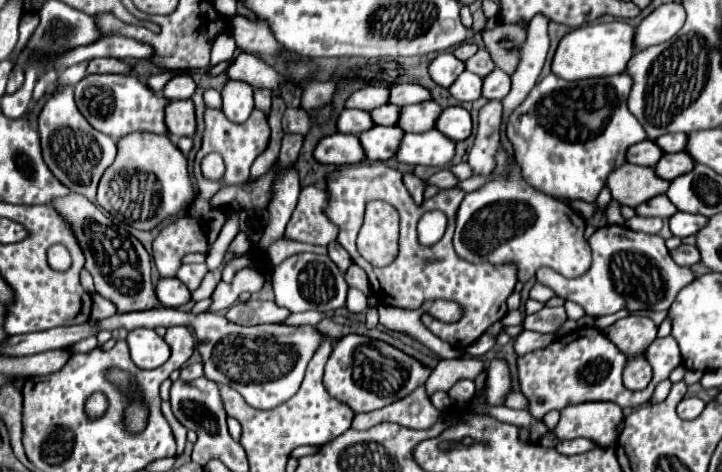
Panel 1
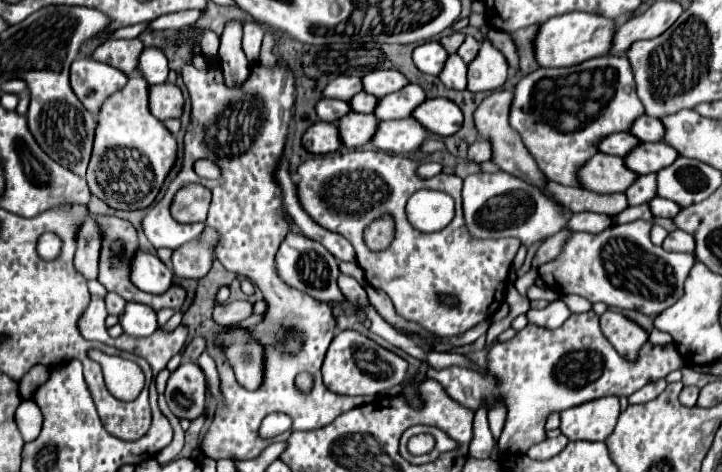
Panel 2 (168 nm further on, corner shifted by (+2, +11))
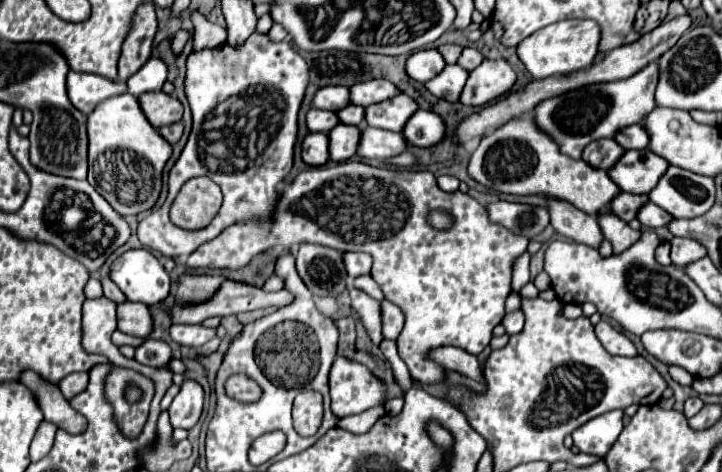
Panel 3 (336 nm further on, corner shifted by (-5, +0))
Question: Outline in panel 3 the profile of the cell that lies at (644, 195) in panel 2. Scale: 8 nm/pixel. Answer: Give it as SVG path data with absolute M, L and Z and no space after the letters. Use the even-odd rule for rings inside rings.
M620 193L620 195L608 205L608 209L610 209L612 213L616 213L616 215L618 215L620 219L624 219L624 221L632 221L632 219L636 219L640 207L646 205L648 201L650 201L648 195L628 195L628 193Z

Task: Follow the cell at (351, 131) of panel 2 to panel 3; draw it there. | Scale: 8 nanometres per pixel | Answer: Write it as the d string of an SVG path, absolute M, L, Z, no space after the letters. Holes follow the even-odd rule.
M344 123L336 125L334 131L328 135L330 137L330 159L336 163L342 163L354 157L360 145L360 135L362 135L362 129L356 125L344 125Z

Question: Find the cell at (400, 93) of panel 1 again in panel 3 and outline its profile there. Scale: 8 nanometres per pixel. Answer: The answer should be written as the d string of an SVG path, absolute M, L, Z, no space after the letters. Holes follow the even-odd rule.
M374 79L374 81L364 81L364 83L356 83L352 89L352 103L354 105L362 105L368 107L372 103L380 103L384 99L392 99L400 93L400 89L388 81L388 79Z

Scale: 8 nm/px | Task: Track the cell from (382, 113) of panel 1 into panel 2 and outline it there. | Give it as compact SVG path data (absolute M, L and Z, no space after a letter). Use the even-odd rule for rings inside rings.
M359 92L357 96L353 96L353 100L349 100L349 106L353 108L353 112L365 112L365 114L373 112L375 104L377 104L377 98L365 92Z

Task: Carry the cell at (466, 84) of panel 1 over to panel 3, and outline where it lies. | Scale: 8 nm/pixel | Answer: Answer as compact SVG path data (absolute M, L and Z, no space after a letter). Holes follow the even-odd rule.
M446 65L442 75L436 75L434 79L430 79L426 83L426 89L436 95L442 97L446 101L458 101L462 95L462 89L466 85L468 79L468 71L462 69L460 65Z

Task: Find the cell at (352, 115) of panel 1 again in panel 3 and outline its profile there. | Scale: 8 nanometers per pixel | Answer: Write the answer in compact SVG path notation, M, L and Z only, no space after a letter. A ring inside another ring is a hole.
M310 109L306 115L306 123L310 131L320 131L320 133L330 133L340 119L336 117L334 111L320 111L320 109Z

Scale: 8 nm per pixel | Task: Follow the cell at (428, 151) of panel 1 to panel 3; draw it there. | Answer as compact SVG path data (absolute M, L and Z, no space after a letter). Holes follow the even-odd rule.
M374 127L362 129L362 139L360 139L360 151L358 155L366 159L380 159L388 161L408 149L408 141L402 133L394 131L380 131Z

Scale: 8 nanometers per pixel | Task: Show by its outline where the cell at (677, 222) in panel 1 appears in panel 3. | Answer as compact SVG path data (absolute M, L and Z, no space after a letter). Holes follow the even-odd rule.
M646 203L640 211L638 211L638 221L644 227L666 227L674 217L668 215L668 211L662 211L662 207L656 207L654 203Z

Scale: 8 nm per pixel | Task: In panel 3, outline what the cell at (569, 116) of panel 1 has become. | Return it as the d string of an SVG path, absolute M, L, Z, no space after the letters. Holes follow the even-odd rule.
M650 63L632 77L620 81L584 85L540 101L534 107L534 123L542 133L546 133L558 143L562 153L566 153L572 159L582 159L582 151L588 143L606 137L614 139L622 129L634 123L642 123L644 117L656 107L654 89L656 89L656 63Z

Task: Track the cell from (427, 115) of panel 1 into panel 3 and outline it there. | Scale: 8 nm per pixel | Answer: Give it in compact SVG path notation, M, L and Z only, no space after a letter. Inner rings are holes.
M406 93L396 95L384 103L374 103L366 107L366 123L370 127L380 127L388 131L402 131L406 121L418 111L418 103Z

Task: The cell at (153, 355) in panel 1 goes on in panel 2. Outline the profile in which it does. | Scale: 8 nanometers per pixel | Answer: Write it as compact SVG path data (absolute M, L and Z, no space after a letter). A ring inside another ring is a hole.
M127 302L123 312L119 314L119 324L129 336L135 336L135 338L151 336L157 330L157 314L153 312L153 308L145 304Z

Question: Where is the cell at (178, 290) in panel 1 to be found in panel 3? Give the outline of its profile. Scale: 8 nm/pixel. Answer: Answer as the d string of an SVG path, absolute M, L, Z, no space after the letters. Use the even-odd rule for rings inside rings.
M130 249L112 263L112 281L128 301L162 303L170 293L170 277L148 249Z

